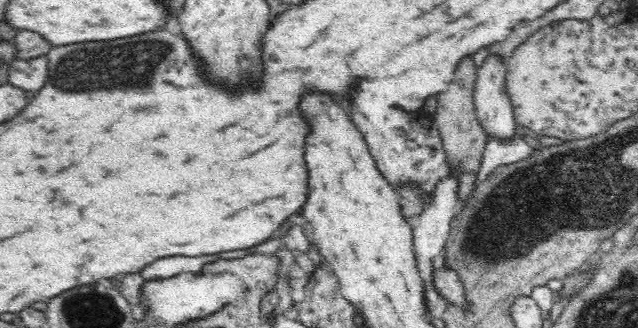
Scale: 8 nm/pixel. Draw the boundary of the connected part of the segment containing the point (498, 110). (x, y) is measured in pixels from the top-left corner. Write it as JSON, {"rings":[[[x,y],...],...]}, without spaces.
{"rings":[[[493,55],[483,63],[483,67],[478,67],[477,80],[476,80],[476,93],[475,93],[475,104],[477,108],[477,114],[483,125],[483,128],[490,134],[490,137],[503,137],[513,138],[515,137],[517,122],[515,120],[515,107],[512,102],[512,96],[508,91],[508,83],[505,81],[507,77],[507,66],[504,65],[502,55]]]}

